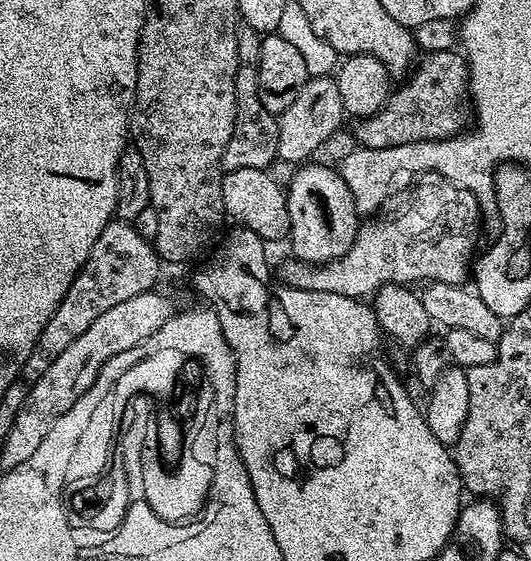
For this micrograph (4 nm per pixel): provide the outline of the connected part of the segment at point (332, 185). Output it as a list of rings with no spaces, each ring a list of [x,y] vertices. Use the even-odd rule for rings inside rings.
[[[306,162],[297,169],[286,188],[286,205],[290,219],[288,241],[297,259],[305,264],[327,264],[329,260],[340,260],[356,242],[360,227],[360,213],[352,198],[352,190],[344,182],[341,171],[326,164]]]

